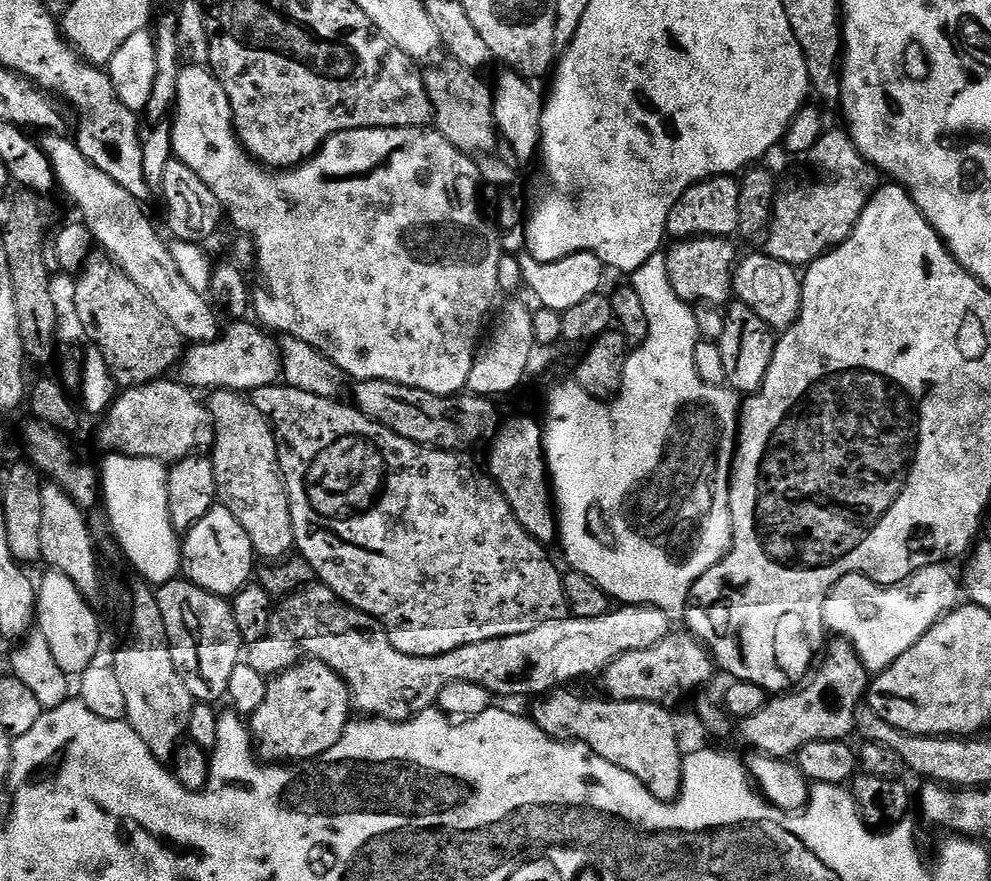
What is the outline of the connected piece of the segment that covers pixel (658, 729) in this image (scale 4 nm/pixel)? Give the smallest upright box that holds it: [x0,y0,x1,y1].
[530,686,685,800]

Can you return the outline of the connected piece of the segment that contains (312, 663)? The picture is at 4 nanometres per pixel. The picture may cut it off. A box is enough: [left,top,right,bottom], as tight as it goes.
[250,660,353,762]

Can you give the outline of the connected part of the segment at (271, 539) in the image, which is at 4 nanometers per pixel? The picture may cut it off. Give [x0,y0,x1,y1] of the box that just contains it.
[206,388,294,562]

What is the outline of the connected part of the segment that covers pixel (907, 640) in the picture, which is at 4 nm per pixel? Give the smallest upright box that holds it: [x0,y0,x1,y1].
[822,563,962,673]

